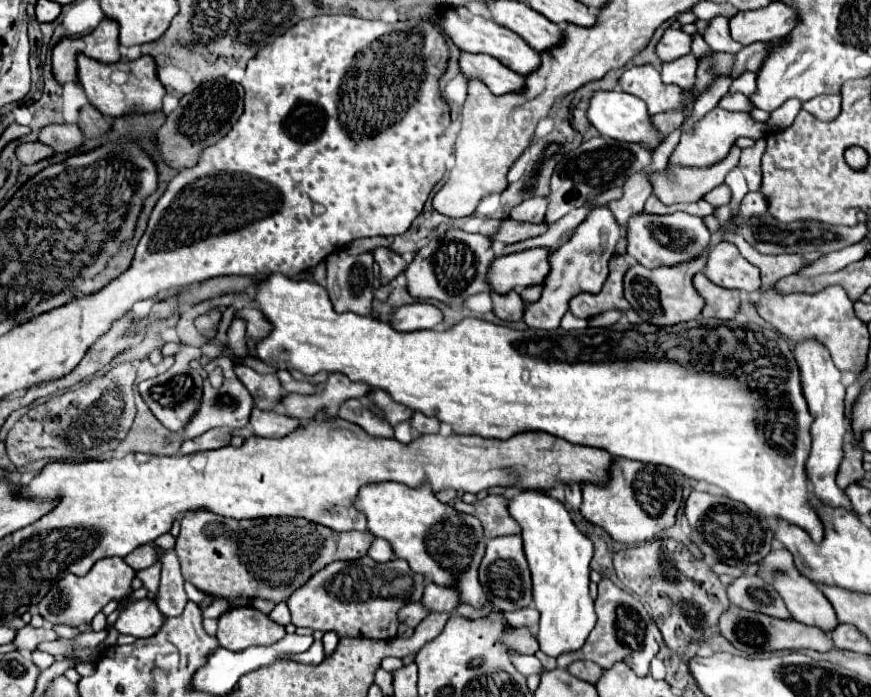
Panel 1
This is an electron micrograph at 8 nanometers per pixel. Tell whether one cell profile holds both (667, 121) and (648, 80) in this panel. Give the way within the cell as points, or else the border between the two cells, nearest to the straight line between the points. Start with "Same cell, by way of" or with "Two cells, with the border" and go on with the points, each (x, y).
Two cells, with the border (652, 117), (662, 114), (663, 112), (680, 111), (686, 105)

